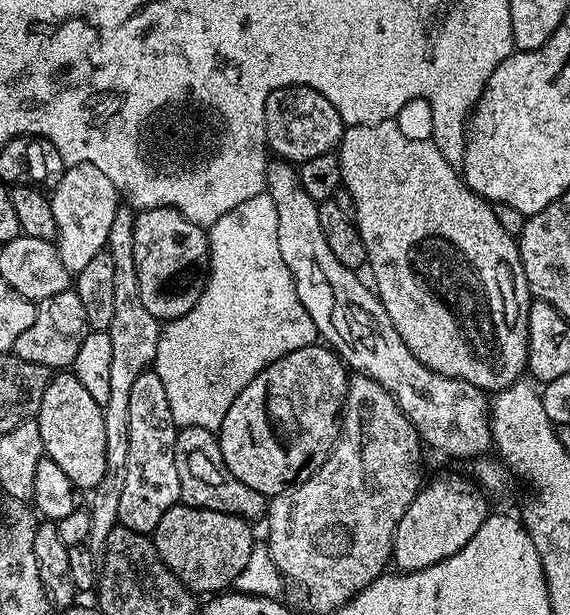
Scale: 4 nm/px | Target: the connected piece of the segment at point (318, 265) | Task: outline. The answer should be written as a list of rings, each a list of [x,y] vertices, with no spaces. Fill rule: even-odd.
[[[280,158],[272,162],[274,164],[264,169],[263,175],[269,196],[275,202],[275,214],[279,214],[279,254],[283,254],[287,270],[291,270],[299,302],[303,302],[303,310],[311,314],[311,322],[315,322],[318,337],[354,373],[371,377],[379,386],[383,386],[383,390],[390,392],[399,410],[409,419],[411,426],[415,426],[418,436],[428,447],[430,444],[435,451],[445,456],[484,457],[488,453],[485,451],[493,448],[493,435],[489,429],[491,408],[486,393],[471,386],[471,382],[456,380],[423,366],[423,362],[419,362],[419,358],[407,350],[407,342],[399,338],[399,330],[395,330],[391,318],[387,318],[387,310],[376,291],[366,281],[365,285],[354,269],[343,266],[343,262],[331,254],[331,246],[327,246],[327,238],[323,238],[323,230],[319,227],[318,201],[313,200],[307,190],[303,190],[298,169]]]

